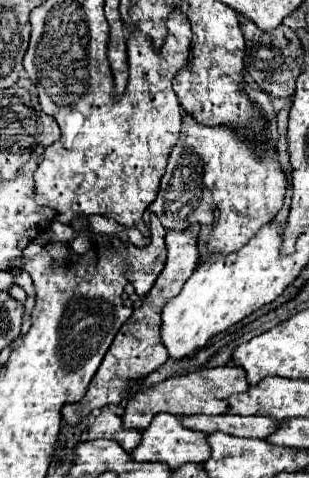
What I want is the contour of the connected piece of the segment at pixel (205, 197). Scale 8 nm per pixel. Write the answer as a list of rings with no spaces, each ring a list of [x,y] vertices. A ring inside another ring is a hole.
[[[184,115],[180,139],[170,151],[168,167],[160,181],[158,197],[148,207],[148,211],[156,213],[166,229],[186,229],[188,223],[202,225],[202,229],[207,231],[207,234],[199,234],[198,249],[201,257],[198,264],[205,261],[207,256],[218,253],[218,251],[232,253],[238,247],[242,247],[244,243],[248,243],[248,239],[254,237],[262,225],[272,221],[282,207],[282,199],[284,199],[288,181],[286,181],[286,173],[276,157],[278,157],[278,151],[276,151],[276,141],[272,137],[268,137],[266,141],[260,143],[260,141],[254,141],[248,135],[244,135],[238,127],[232,127],[232,125],[206,127],[202,123],[196,123],[196,119],[192,115]],[[214,209],[220,211],[216,225],[214,225],[214,215],[212,215]]]

